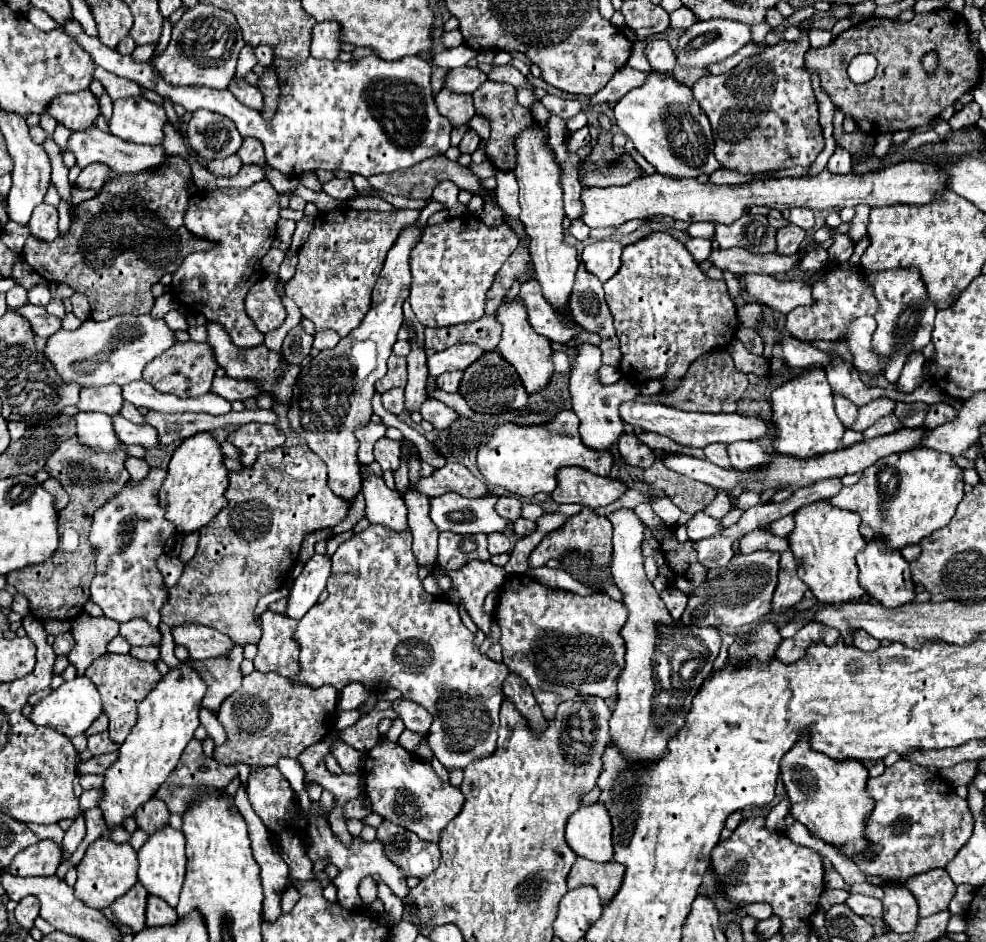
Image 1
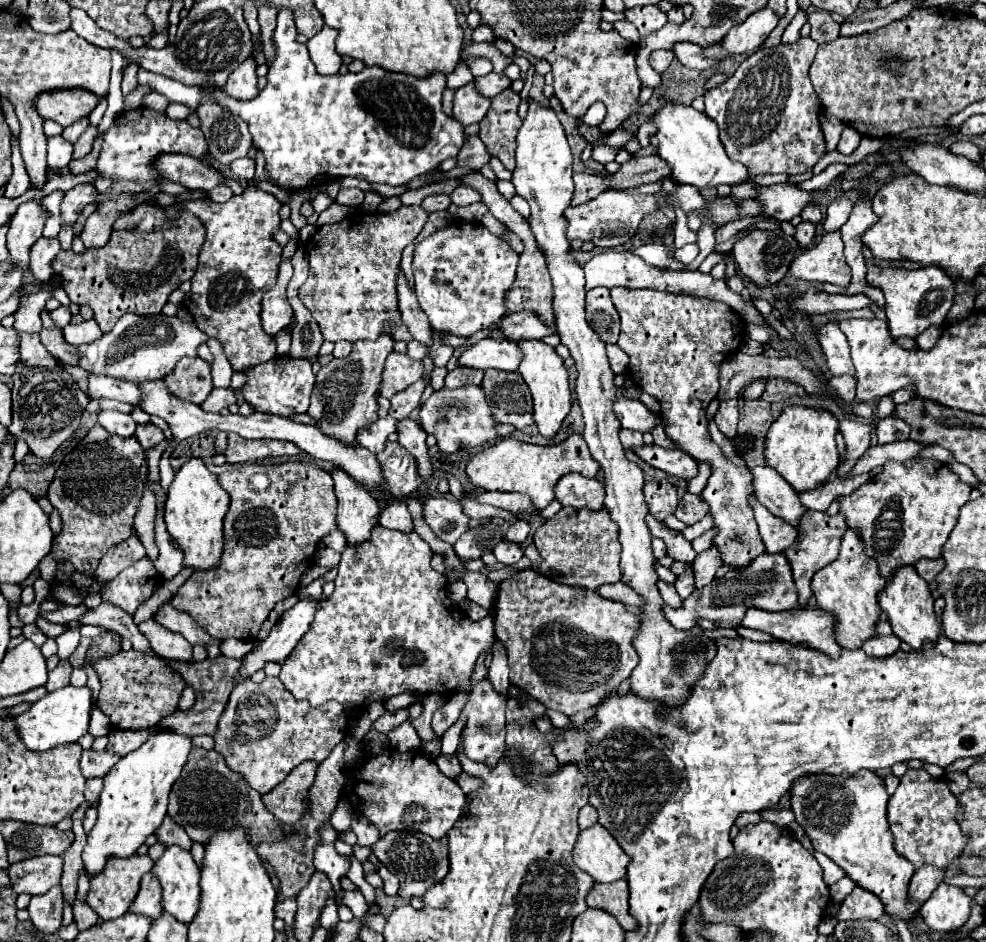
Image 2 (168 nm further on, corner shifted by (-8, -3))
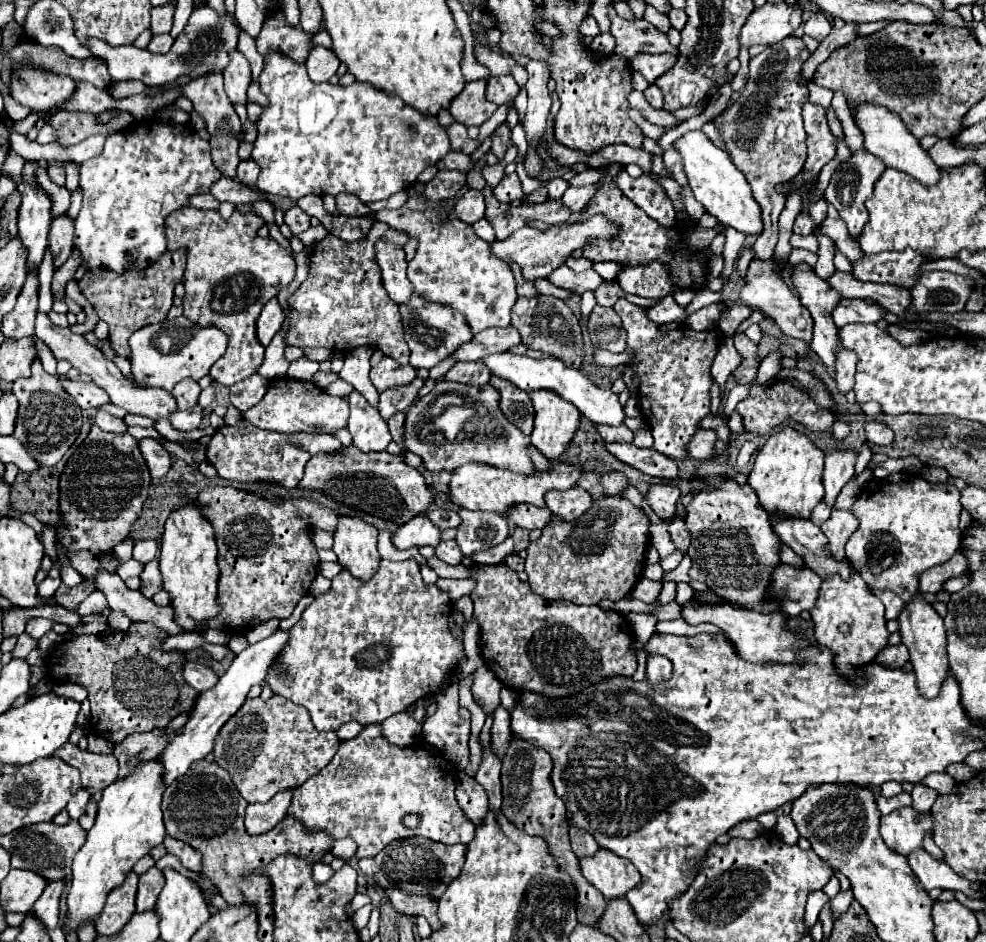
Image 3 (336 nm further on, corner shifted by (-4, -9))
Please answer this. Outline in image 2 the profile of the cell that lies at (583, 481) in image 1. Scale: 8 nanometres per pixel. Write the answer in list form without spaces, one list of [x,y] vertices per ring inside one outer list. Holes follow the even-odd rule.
[[[578,472],[562,476],[556,484],[556,500],[576,510],[602,510],[604,496],[604,486],[596,478],[584,478]]]

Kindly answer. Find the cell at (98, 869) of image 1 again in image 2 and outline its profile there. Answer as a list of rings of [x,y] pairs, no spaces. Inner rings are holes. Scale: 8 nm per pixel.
[[[132,854],[128,858],[118,858],[118,856],[112,856],[112,860],[108,860],[108,864],[104,866],[104,872],[92,876],[90,880],[90,890],[88,890],[88,896],[86,896],[86,904],[102,918],[102,920],[114,920],[114,918],[120,918],[122,914],[128,912],[132,900],[136,898],[138,894],[138,886],[140,886],[140,880],[146,872],[150,872],[150,868],[154,866],[154,862],[150,860],[150,856],[138,856],[138,854]]]

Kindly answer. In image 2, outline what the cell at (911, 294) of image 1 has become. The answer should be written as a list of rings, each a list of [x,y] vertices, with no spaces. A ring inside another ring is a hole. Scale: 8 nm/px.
[[[862,246],[864,260],[868,264],[866,280],[870,286],[880,288],[886,298],[886,316],[888,316],[888,328],[890,336],[896,340],[900,336],[916,338],[920,332],[928,330],[930,326],[942,326],[946,322],[948,310],[954,300],[954,284],[952,280],[936,266],[926,266],[918,270],[906,270],[906,268],[880,268],[874,262],[874,256],[868,246]]]

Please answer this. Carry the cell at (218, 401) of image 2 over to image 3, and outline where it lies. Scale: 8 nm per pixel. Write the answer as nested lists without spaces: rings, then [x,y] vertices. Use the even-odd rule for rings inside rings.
[[[194,406],[192,410],[176,410],[174,414],[172,414],[172,418],[170,418],[170,424],[176,428],[176,430],[184,430],[184,432],[188,432],[188,430],[194,430],[194,428],[198,428],[200,426],[200,414],[202,414],[202,410],[200,410],[200,406]]]

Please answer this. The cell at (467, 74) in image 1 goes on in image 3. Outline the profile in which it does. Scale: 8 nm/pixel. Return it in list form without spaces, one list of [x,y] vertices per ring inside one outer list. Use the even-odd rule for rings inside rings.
[[[500,76],[500,78],[490,78],[488,88],[486,88],[486,98],[498,106],[514,102],[516,94],[520,92],[520,86],[512,76]]]

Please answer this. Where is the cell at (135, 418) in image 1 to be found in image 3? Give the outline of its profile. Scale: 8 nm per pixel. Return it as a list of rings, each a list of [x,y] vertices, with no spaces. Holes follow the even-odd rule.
[[[144,438],[144,440],[140,440],[140,450],[150,468],[152,478],[164,478],[172,464],[170,454],[164,450],[164,446],[152,438]]]

